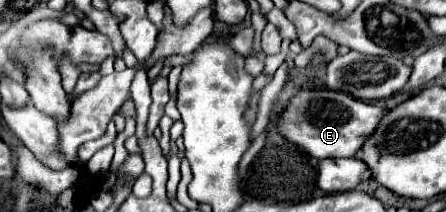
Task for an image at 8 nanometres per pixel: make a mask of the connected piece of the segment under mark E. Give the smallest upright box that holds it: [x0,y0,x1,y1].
[279,90,385,158]

